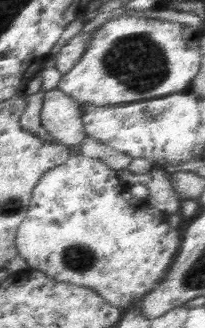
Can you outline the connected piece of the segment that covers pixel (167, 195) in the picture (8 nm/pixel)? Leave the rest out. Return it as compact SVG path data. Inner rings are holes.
M155 166L149 174L143 174L143 180L149 189L149 196L144 203L159 209L165 215L180 212L180 202L177 193L169 184L166 168Z

